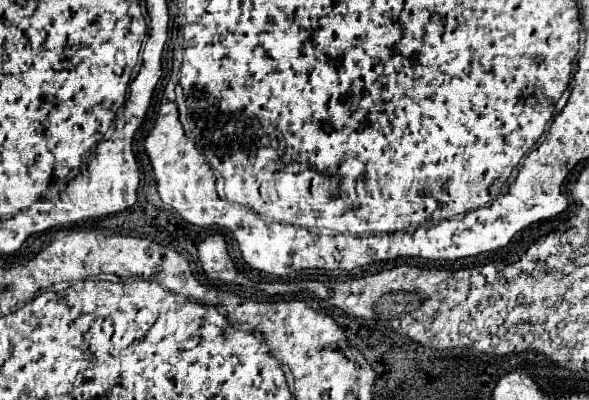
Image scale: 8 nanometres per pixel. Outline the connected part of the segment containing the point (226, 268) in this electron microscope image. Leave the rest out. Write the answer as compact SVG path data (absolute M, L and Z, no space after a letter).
M215 233L207 236L199 244L199 260L203 264L203 270L207 278L211 280L223 280L223 282L235 282L237 270L227 254L227 244L221 234Z

